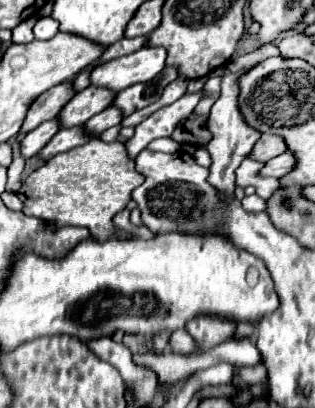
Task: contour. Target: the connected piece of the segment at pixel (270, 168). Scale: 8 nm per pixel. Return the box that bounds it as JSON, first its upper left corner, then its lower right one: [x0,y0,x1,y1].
[262,150,296,178]

